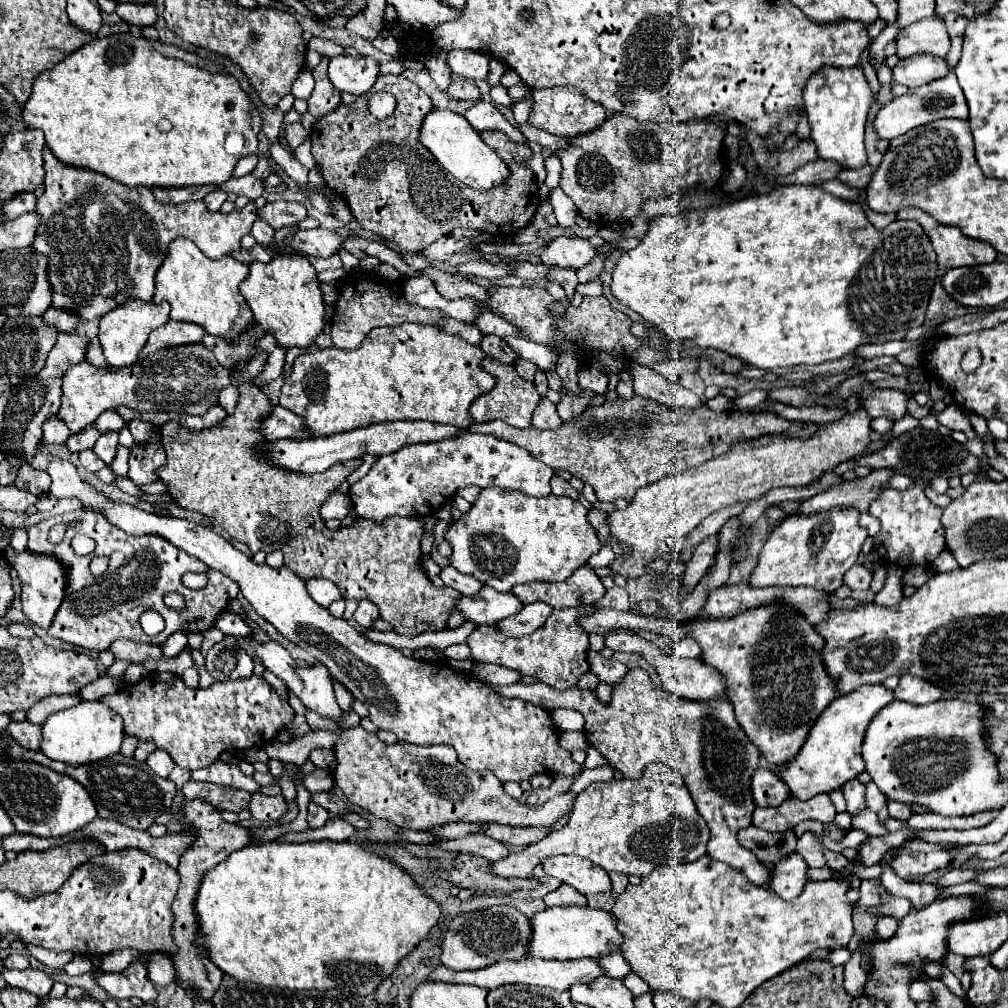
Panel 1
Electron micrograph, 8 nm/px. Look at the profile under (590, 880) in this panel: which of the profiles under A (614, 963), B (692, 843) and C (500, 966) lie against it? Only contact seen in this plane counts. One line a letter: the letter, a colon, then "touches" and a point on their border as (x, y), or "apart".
A: apart
B: touches (580, 857)
C: apart

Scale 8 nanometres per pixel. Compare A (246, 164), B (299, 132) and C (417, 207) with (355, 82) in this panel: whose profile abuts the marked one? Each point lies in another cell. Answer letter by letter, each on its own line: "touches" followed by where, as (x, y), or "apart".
A: apart
B: apart
C: touches (370, 88)

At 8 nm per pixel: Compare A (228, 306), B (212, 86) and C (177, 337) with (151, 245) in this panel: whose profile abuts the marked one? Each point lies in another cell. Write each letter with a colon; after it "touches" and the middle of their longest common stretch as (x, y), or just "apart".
A: touches (169, 249)
B: touches (95, 171)
C: apart

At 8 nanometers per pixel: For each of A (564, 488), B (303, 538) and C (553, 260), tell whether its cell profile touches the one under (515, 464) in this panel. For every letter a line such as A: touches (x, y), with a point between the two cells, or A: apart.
A: touches (549, 482)
B: touches (389, 516)
C: apart

